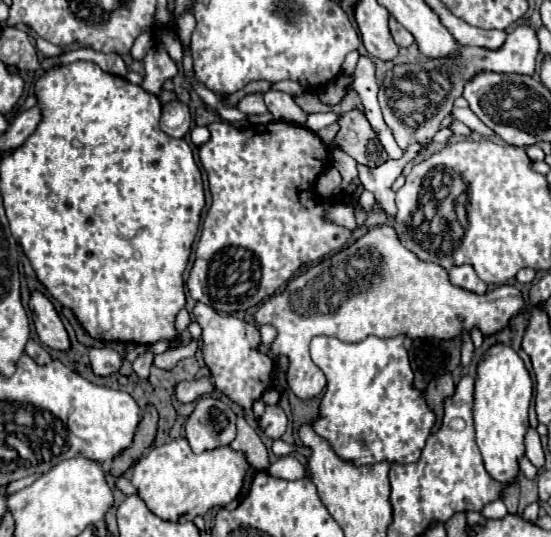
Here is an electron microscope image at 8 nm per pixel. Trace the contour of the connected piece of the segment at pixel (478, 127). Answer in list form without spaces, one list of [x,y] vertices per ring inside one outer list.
[[[452,109],[452,115],[458,119],[458,121],[462,121],[464,125],[468,125],[474,133],[478,133],[478,135],[482,135],[482,137],[486,137],[486,139],[490,139],[490,137],[494,137],[496,133],[492,133],[492,129],[488,129],[470,109]]]

